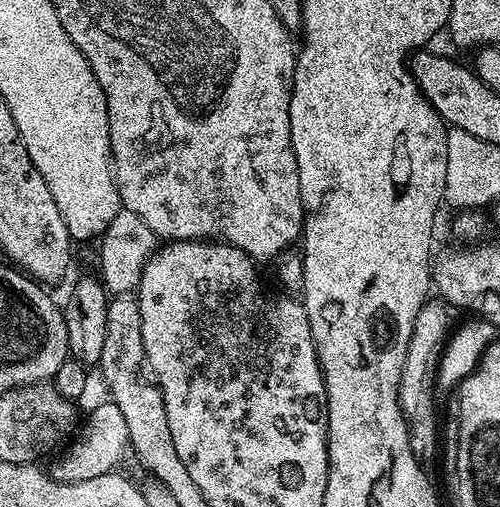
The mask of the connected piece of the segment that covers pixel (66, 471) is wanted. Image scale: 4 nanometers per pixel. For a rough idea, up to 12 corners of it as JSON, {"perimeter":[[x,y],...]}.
{"perimeter":[[105,401],[48,467],[61,483],[117,472],[130,451],[120,409]]}

